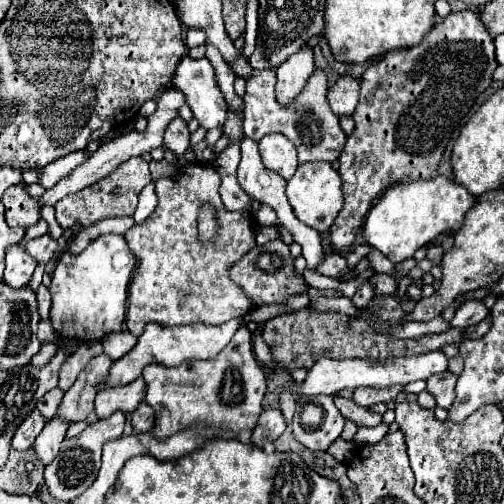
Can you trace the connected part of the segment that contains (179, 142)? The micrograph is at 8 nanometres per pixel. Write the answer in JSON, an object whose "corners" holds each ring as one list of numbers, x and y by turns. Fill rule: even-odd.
{"corners":[[181,118,173,120,171,126,167,126,165,132,165,146,169,150,175,152,175,156,181,156,187,148,189,148,189,130,187,130,187,122,183,122]]}

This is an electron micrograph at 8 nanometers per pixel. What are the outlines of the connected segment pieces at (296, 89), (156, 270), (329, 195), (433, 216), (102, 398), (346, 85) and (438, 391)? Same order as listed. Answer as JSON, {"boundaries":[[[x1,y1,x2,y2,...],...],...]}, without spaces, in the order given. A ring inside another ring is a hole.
{"boundaries":[[[305,44,277,68,277,100,281,104,289,104,303,90,313,70,313,48]],[[207,162,193,164,173,178,155,182,159,204,153,214,127,230,125,240,139,258,137,272,129,286,127,330,139,336,149,322,177,326,189,322,223,324,245,314,253,302,227,278,227,268,255,246,251,216,225,210,219,198,221,178],[203,202,211,202,217,210,221,234,217,240,201,244,197,240,197,210]],[[309,162,309,164,299,164,297,172,293,178,287,182,287,198,289,204,293,206,295,216,305,222,307,226,323,232,329,230,333,220,337,218,339,210,343,208,343,194,341,194,341,178,339,174,331,168,331,164,325,162]],[[435,176,431,180,417,182,397,182,397,186,385,190,385,194,381,194,381,198,369,210,363,224,363,236,367,244,397,264,405,258,411,258,415,250,433,242,439,234,461,230,465,214,475,204,477,198,447,176]],[[137,378,125,386,101,390,95,396,95,414,99,418,107,418,117,410,129,414,143,402,143,398,145,398,145,382,143,378]],[[339,76,339,80,329,88,327,102,337,116,351,116,359,100,359,80,353,76]],[[447,370,447,372,441,372,441,374,433,374,433,376,427,380,427,390,435,396,437,406,445,406,445,408,451,406,455,382,457,382,457,376,451,374,449,370]]]}

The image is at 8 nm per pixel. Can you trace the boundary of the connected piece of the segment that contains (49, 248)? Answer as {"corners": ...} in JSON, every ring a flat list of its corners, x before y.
{"corners":[[43,234,39,238,33,238,25,244,25,250,29,250,29,254,37,260,37,264,47,264,57,250,57,242,51,240,49,234]]}

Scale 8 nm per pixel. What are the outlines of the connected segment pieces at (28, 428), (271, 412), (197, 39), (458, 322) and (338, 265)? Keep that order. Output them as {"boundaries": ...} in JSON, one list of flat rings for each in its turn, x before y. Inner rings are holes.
{"boundaries":[[[33,410,23,420,23,424,17,428,17,432,13,436,13,448,19,452,27,452,29,448,33,448,33,442,41,434,43,426,45,426,45,418,37,410]],[[267,408,261,412,259,422,251,434,251,442,259,448,269,446,269,442,277,440,285,430,285,418,279,408]],[[187,28,187,32,185,32,185,42,187,42,189,48,195,48,195,46,199,46,199,44,205,44,205,40,207,40,205,30,201,30,201,28]],[[479,300,467,302,467,304,463,304,463,306,455,312,455,318,451,320,451,326,465,330,465,328,469,328,469,326,479,324,487,314,489,314,489,310,483,306,483,302,479,302]],[[327,252,323,264,319,266,317,272,325,274,325,276,331,276,333,280,341,280,341,274,345,274,345,270,349,270,351,266,347,264,345,256,341,254,335,254,335,252]]]}

